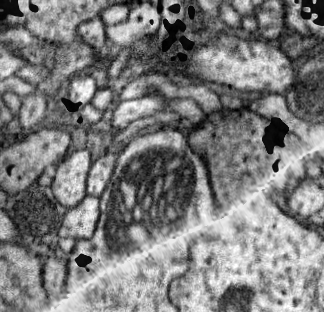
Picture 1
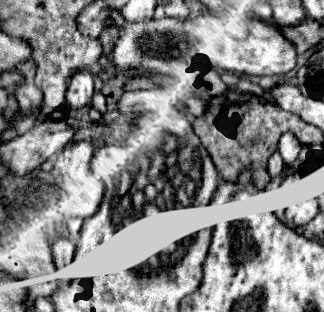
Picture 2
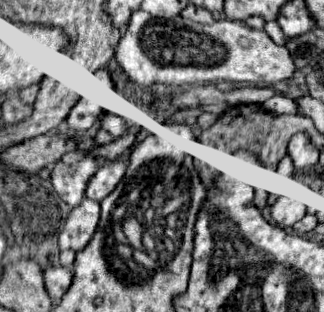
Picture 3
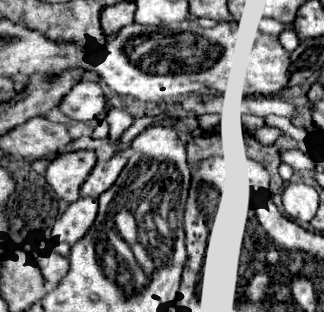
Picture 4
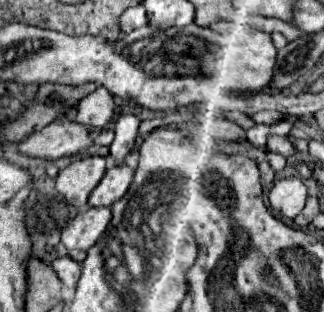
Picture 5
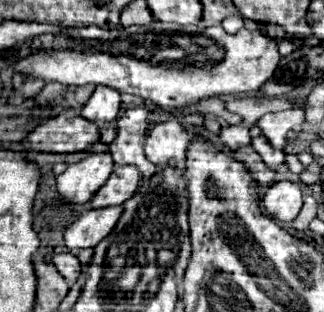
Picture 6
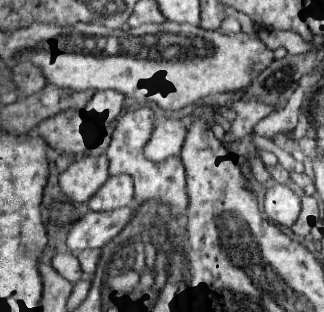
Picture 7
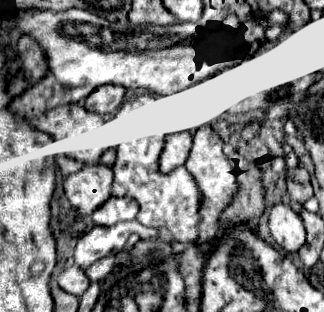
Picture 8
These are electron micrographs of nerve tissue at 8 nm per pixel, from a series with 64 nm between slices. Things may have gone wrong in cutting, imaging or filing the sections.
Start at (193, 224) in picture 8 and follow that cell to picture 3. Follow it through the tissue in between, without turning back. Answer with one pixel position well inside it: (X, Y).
(118, 128)

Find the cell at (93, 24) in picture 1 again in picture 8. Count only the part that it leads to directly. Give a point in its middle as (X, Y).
(146, 12)

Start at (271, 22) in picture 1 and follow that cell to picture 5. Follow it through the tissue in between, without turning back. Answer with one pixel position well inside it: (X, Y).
(311, 17)

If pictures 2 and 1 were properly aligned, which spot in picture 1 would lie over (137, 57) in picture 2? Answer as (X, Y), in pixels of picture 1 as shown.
(146, 65)

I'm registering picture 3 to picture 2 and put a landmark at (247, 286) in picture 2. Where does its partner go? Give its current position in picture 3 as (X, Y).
(234, 281)

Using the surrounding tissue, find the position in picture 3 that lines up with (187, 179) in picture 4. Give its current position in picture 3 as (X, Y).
(193, 191)

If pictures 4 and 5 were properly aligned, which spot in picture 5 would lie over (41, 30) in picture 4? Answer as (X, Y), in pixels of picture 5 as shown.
(58, 35)

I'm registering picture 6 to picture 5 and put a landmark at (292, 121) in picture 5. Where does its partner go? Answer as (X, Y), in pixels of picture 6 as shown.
(298, 123)

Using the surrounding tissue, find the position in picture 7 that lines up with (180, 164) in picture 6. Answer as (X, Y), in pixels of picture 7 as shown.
(179, 164)

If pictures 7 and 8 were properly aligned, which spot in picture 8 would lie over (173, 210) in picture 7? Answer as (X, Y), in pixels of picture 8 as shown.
(177, 223)

